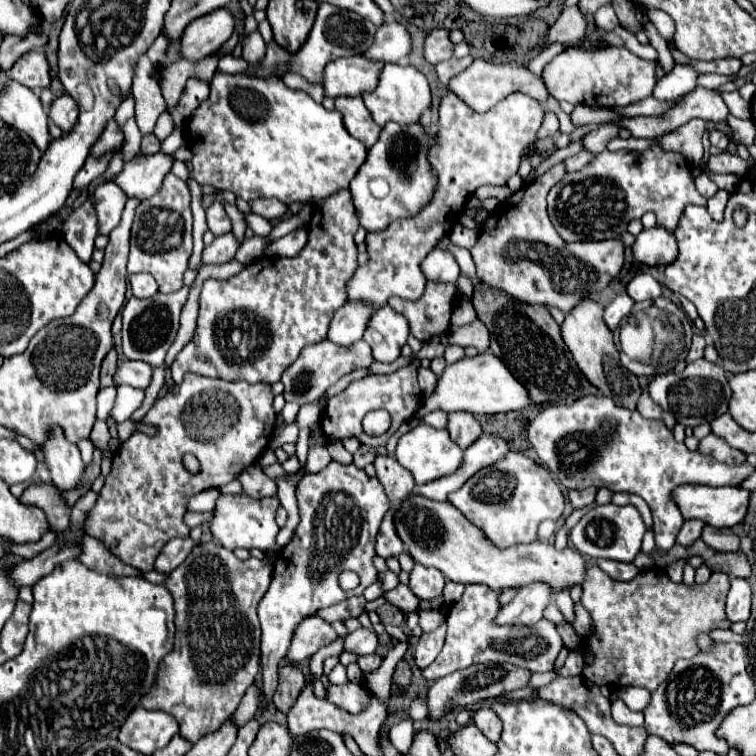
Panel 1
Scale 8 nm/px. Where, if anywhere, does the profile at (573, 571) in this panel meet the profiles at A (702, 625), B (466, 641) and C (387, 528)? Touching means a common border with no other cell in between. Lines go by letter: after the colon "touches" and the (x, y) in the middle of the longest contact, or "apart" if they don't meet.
A: touches (585, 574)
B: touches (485, 585)
C: touches (396, 529)

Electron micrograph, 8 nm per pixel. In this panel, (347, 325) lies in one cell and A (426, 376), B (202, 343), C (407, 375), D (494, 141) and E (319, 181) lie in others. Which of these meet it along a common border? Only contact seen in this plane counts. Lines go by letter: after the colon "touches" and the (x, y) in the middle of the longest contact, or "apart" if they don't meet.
A: apart
B: touches (332, 317)
C: apart
D: touches (363, 299)
E: apart

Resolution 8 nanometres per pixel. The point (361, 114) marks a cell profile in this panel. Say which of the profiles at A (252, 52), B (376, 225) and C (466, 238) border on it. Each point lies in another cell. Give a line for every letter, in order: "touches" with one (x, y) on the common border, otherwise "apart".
A: apart
B: touches (377, 138)
C: apart

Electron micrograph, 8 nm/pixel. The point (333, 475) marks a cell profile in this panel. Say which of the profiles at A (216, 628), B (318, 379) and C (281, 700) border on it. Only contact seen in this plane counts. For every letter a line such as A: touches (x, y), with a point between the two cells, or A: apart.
A: touches (259, 618)
B: apart
C: touches (277, 681)

